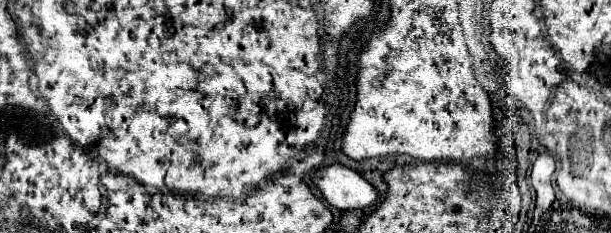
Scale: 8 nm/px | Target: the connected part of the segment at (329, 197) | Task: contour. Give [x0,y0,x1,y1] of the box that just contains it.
[312,163,378,211]

